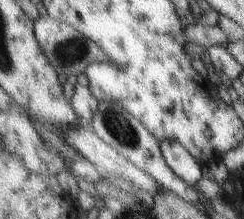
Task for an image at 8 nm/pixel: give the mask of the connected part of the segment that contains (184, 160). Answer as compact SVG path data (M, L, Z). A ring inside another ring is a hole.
M164 139L161 143L166 162L169 167L178 173L189 185L199 186L204 178L204 169L200 167L198 159L178 141Z

